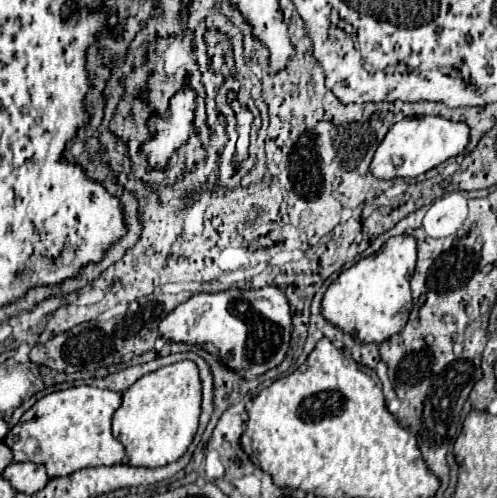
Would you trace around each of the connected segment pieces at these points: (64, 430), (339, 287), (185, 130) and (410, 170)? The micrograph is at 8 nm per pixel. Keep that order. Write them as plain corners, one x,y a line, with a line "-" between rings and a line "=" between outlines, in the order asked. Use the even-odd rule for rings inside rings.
75,386
67,390
59,390
53,394
43,396
33,408
29,408
17,426
11,428
5,444
13,450
15,462
33,462
43,464
51,478
69,476
77,470
91,468
91,466
115,466
125,460
125,448
115,436
111,434
111,418
121,406
121,394
113,390
101,390
93,386
=
393,236
393,238
389,238
379,252
359,260
349,270
343,270
337,280
331,282
331,286
327,288
327,292
323,296
323,302
321,302
323,316
333,326
341,328
343,332
349,332
351,336
355,336
361,342
367,342
367,344
377,342
379,344
379,342
389,340
391,336
399,334
409,320
409,312
413,308
411,276
415,272
415,262
417,262
417,244
415,244
413,236
=
185,86
173,100
171,106
181,104
181,108
171,108
167,118
153,116
149,120
149,128
153,138
143,146
149,168
167,168
173,152
191,136
191,120
193,120
193,92
=
413,116
403,118
397,122
379,144
373,160
371,172
375,178
389,180
389,178
415,178
431,168
439,166
441,162
455,158
461,154
469,144
469,126
465,122
451,122
441,116

